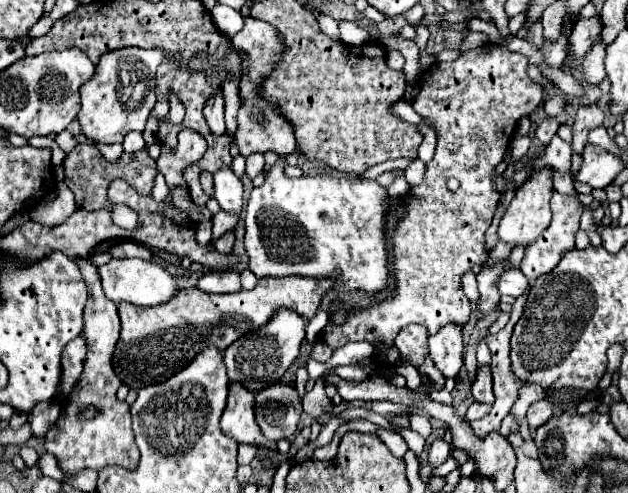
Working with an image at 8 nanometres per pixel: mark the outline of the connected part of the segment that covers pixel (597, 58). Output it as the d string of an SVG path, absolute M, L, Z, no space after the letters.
M599 39L591 51L583 57L583 83L585 85L591 85L591 83L601 83L607 73L605 73L605 65L603 65L603 59L605 59L605 43Z

